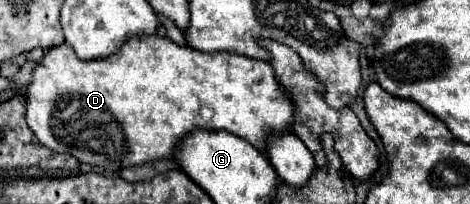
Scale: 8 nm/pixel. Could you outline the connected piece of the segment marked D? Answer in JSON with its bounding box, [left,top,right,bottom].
[24,35,294,175]

